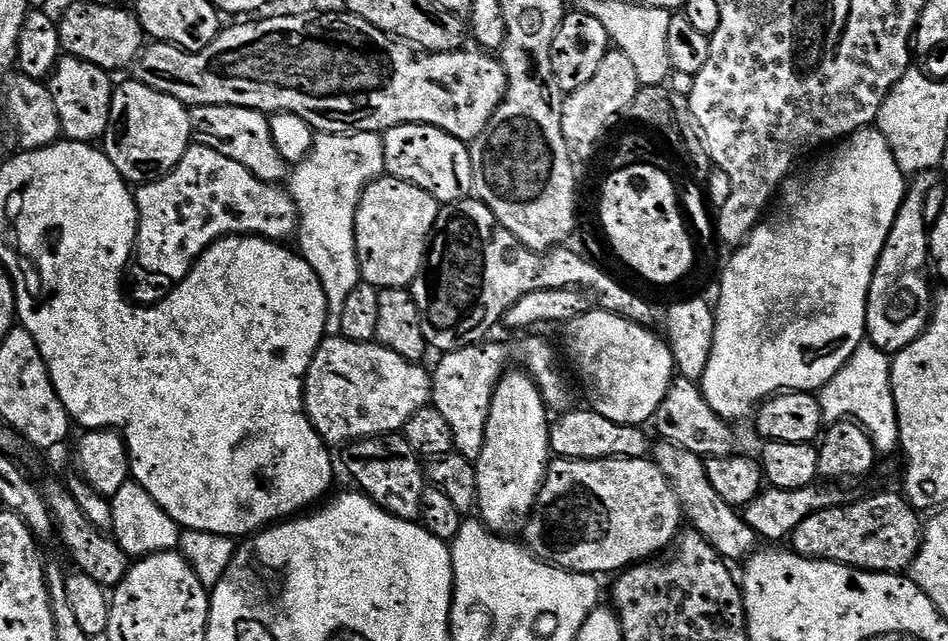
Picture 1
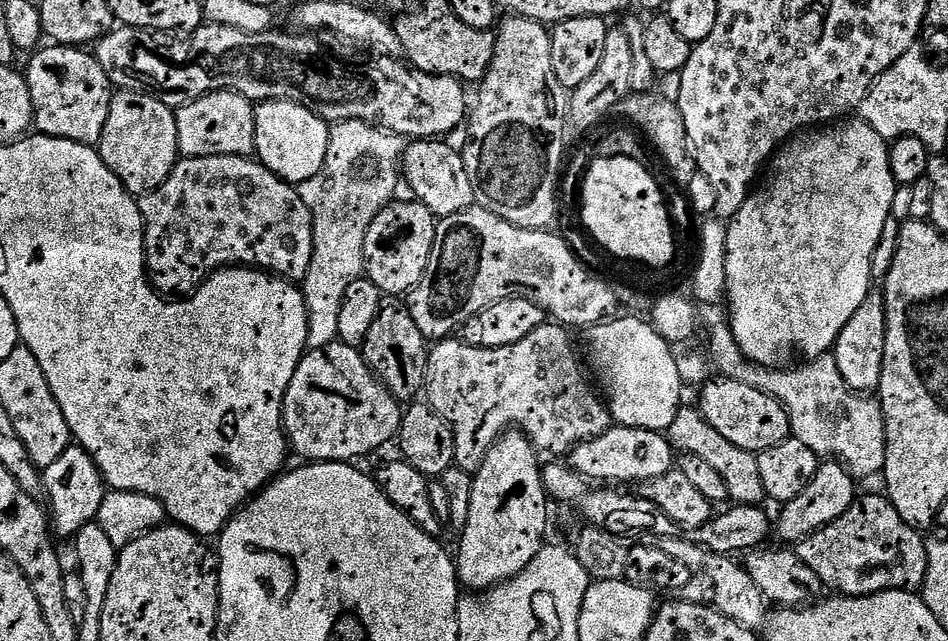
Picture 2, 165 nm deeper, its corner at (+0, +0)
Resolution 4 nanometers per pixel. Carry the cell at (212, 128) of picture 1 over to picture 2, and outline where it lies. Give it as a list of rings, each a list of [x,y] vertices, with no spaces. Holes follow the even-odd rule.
[[[212,92],[179,109],[180,156],[252,156],[256,152],[256,109],[236,92]]]

